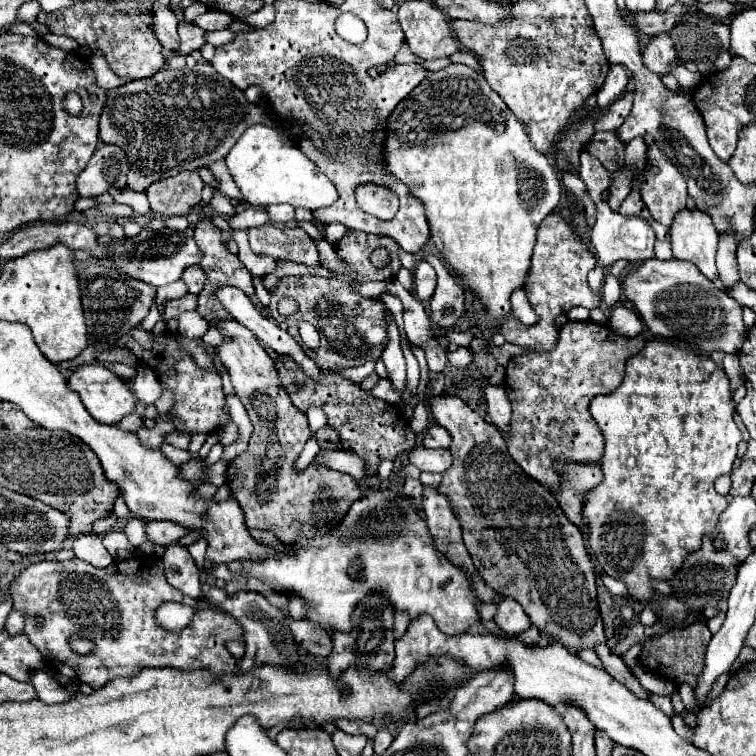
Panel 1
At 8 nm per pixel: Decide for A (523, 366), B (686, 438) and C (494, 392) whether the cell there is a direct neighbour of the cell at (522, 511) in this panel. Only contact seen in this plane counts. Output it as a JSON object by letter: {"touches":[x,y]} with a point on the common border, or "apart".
{"A":{"touches":[523,469]},"B":{"touches":[588,550]},"C":{"touches":[497,427]}}

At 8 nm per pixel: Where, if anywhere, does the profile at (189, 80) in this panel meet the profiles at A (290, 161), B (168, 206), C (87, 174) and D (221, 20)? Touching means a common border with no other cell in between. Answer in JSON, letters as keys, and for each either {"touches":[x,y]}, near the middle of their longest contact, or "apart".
{"A":{"touches":[241,135]},"B":{"touches":[170,176]},"C":{"touches":[126,154]},"D":"apart"}

